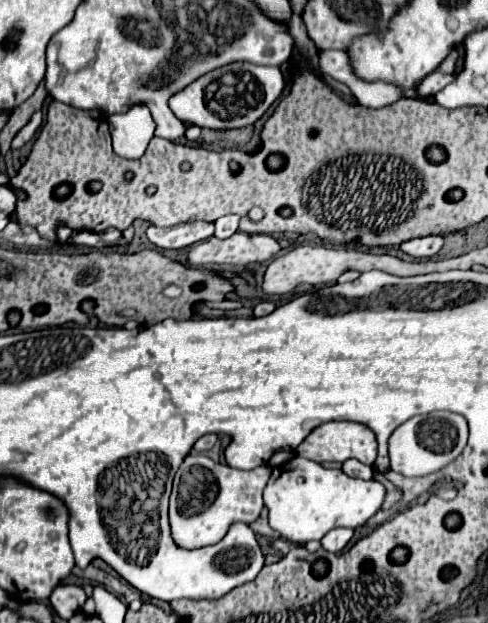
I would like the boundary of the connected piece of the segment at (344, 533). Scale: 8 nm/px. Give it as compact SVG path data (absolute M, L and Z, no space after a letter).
M333 528L321 538L321 546L329 552L341 552L349 544L353 534L355 534L353 528Z

